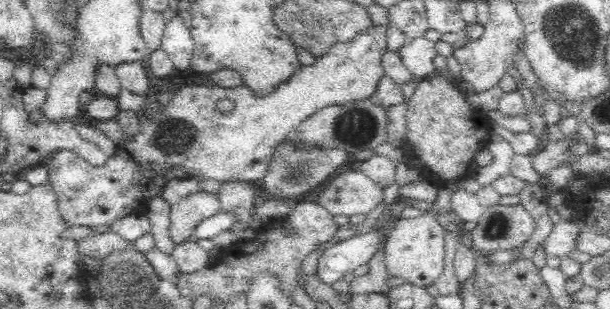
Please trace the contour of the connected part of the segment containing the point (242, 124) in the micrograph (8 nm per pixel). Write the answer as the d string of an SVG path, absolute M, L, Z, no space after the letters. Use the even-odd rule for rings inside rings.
M373 23L369 30L357 32L351 40L335 42L331 48L315 59L311 65L301 65L297 74L271 95L259 99L251 95L243 86L233 89L209 86L179 86L171 92L169 104L161 110L139 111L139 130L131 135L124 144L118 145L111 156L106 157L102 165L92 165L77 153L61 149L51 154L42 163L47 168L48 184L56 196L56 207L60 219L67 225L102 227L129 214L145 216L147 202L151 198L161 197L167 182L173 179L191 178L195 180L215 180L225 182L249 182L255 184L264 177L268 156L272 148L283 139L297 131L297 127L315 111L332 104L343 104L353 100L374 99L378 85L386 76L381 64L383 54L388 51L387 42L394 38L390 26ZM229 99L235 103L233 110L222 112L217 102Z

